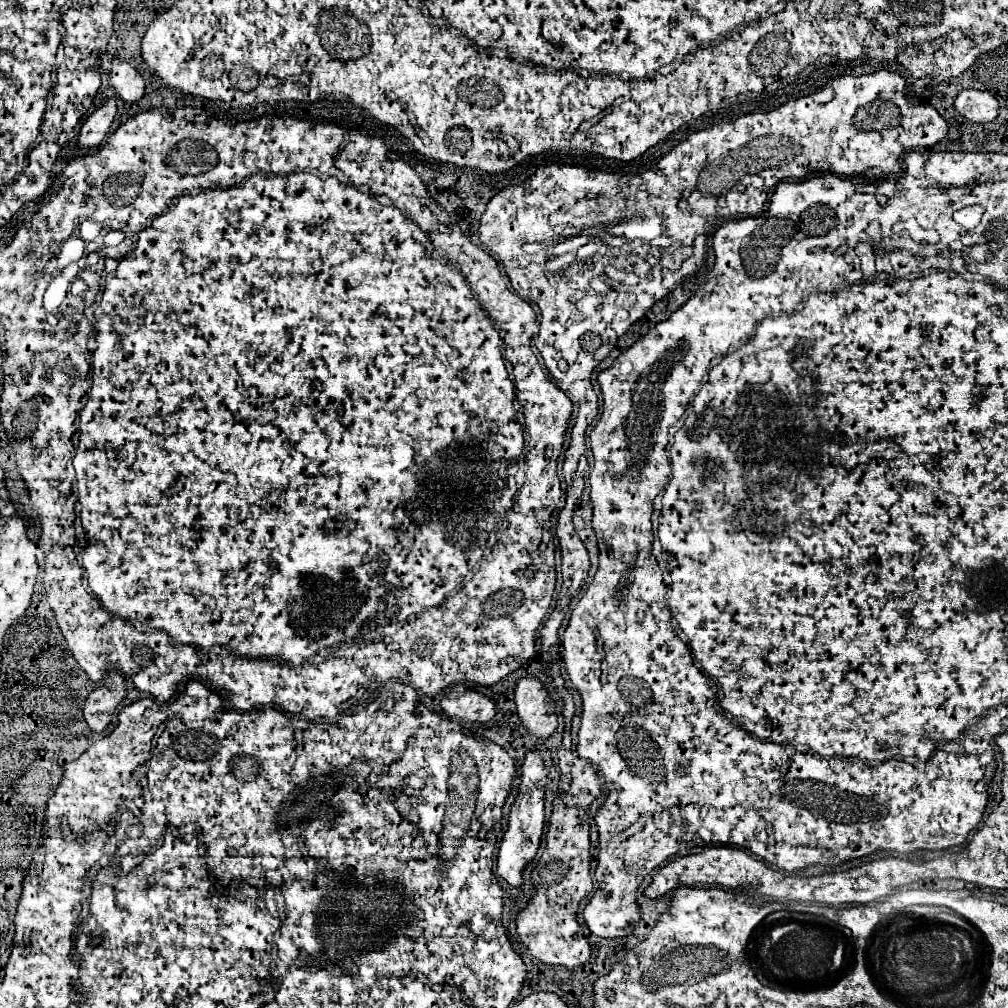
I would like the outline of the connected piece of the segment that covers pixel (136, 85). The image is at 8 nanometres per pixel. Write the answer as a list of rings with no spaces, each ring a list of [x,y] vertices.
[[[106,62],[104,72],[108,74],[110,84],[124,102],[136,102],[144,96],[144,78],[128,62]]]

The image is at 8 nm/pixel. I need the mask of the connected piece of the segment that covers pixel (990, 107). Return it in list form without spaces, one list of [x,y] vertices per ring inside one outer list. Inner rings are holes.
[[[962,90],[954,108],[972,122],[992,122],[998,116],[998,100],[984,90]]]

